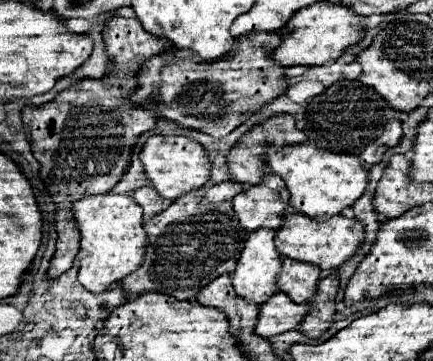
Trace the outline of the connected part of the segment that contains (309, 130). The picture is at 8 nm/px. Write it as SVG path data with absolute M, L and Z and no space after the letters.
M337 81L321 95L313 97L307 105L305 119L307 125L303 131L313 145L329 149L333 153L353 153L361 157L365 169L381 163L381 155L387 149L399 145L403 137L399 111L385 103L375 89L359 81Z

